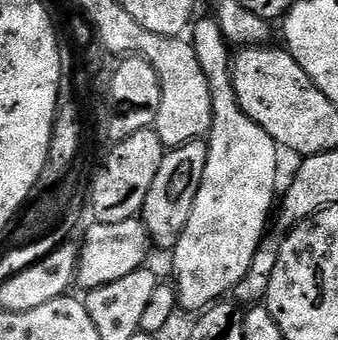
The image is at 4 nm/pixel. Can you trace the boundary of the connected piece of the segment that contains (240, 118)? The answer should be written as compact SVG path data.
M199 18L192 27L192 42L196 49L196 61L200 61L200 69L204 69L204 77L208 77L208 89L212 93L212 125L208 136L208 165L204 169L204 181L200 181L200 193L196 193L196 205L192 205L192 217L188 217L188 225L184 229L184 233L180 237L180 241L174 246L172 258L174 258L174 279L173 286L178 292L178 305L184 312L194 311L193 313L201 313L214 306L215 303L225 300L231 294L240 280L246 276L248 269L252 265L252 261L258 252L258 246L268 234L268 224L272 219L272 212L276 207L276 192L278 187L278 154L280 148L272 137L268 137L268 133L264 133L264 129L260 129L260 125L256 125L256 121L252 121L240 109L240 105L236 101L236 89L234 82L230 76L232 70L232 47L226 42L226 36L222 34L222 25L217 18L210 19Z

